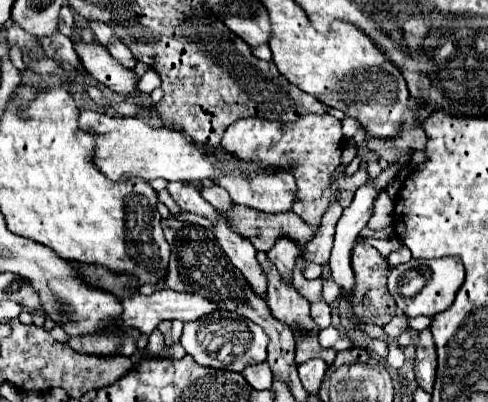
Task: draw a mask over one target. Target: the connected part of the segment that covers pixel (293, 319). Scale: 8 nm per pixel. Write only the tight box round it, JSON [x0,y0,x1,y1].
[257,252,319,332]

